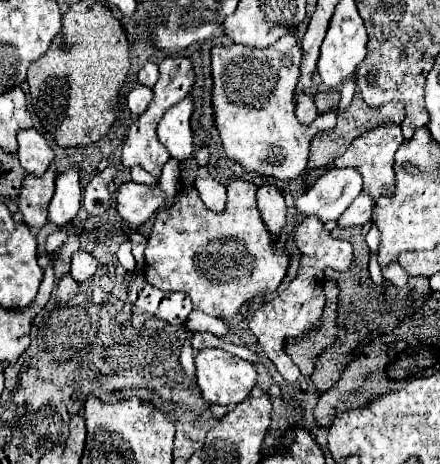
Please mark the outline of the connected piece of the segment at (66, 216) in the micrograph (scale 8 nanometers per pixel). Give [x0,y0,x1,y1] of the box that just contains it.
[49,168,81,226]

